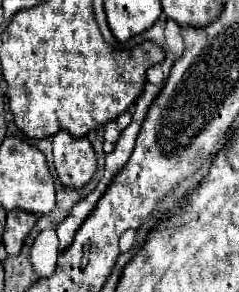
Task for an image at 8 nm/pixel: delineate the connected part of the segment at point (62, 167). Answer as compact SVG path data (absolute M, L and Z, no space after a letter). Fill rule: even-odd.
M59 131L53 137L53 157L57 175L67 187L83 187L91 181L97 167L97 157L89 139L75 139L67 131Z

